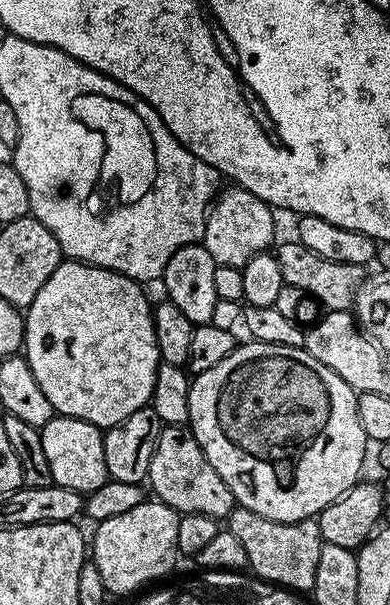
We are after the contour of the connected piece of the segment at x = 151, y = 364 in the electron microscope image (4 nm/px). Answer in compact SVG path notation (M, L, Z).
M69 258L63 259L62 263L56 266L56 270L52 270L52 278L48 278L48 282L44 282L44 286L40 286L40 294L36 294L36 298L24 312L26 321L24 355L28 366L32 366L32 374L36 374L36 382L40 382L40 390L44 390L44 394L48 394L48 402L52 402L57 415L71 416L105 430L124 422L124 418L136 414L136 410L147 407L153 401L160 357L154 329L152 300L142 293L142 288L143 285L139 281L128 278L122 272L97 268L95 264L81 264L80 261Z

